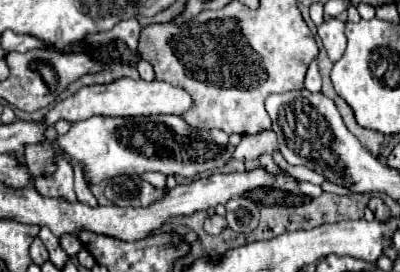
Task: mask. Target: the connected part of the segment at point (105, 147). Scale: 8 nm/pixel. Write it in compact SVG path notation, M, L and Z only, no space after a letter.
M93 116L81 122L73 122L69 132L57 136L57 140L43 140L37 144L25 144L25 150L19 158L23 166L27 166L29 176L35 180L37 176L51 176L57 170L55 156L61 154L71 164L79 164L87 184L99 184L101 180L109 180L121 174L145 174L145 172L161 172L165 176L183 176L193 178L201 172L221 168L233 158L233 146L229 144L229 136L221 130L197 130L191 128L181 116L137 116L137 118L109 118L109 116Z

